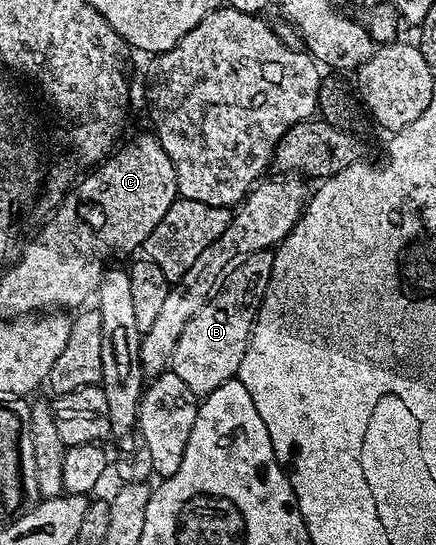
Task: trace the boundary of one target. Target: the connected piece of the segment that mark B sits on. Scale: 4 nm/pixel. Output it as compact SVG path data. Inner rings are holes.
M271 250L256 251L248 255L227 275L222 288L207 301L184 327L176 351L172 351L169 368L188 387L188 391L205 395L216 391L226 381L237 378L238 368L244 359L246 344L250 341L250 331L256 324L258 309L266 294L272 275L274 255Z

